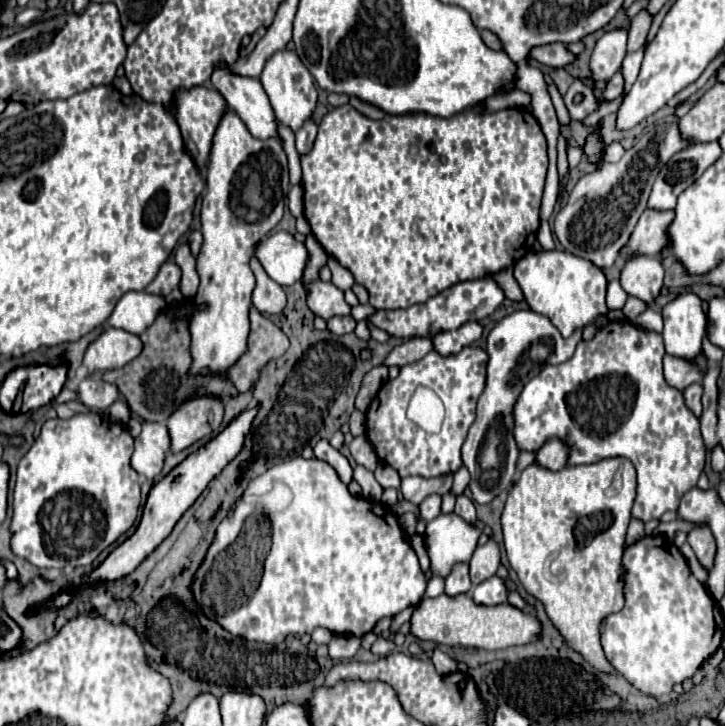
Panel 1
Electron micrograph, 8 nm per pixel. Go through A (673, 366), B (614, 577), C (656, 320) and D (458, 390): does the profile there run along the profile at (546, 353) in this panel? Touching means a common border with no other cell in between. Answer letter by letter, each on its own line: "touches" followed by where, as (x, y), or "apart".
A: apart
B: touches (512, 482)
C: apart
D: touches (476, 406)

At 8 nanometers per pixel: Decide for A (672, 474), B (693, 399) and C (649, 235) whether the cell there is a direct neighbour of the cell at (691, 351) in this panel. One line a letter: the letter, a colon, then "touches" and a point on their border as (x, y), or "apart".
A: touches (663, 343)
B: apart
C: apart

